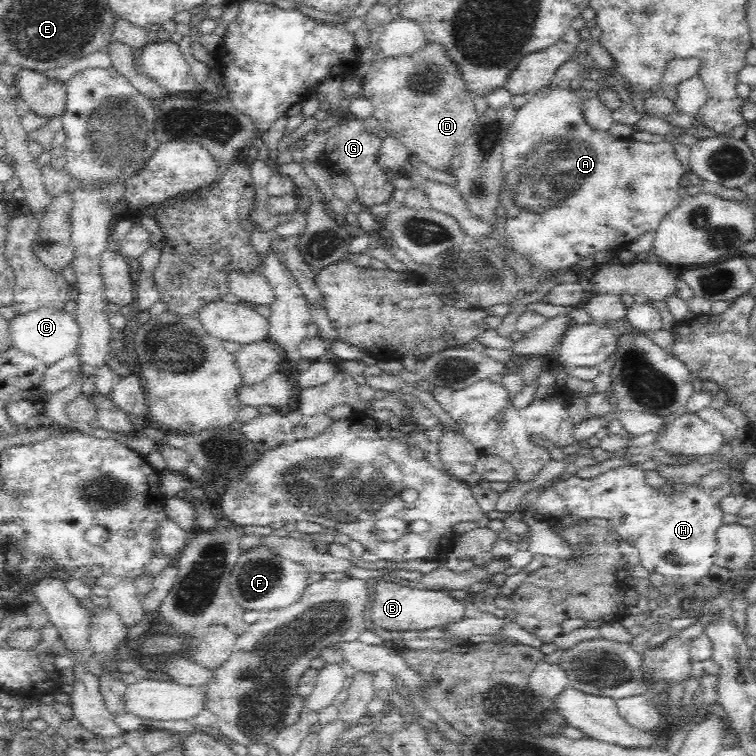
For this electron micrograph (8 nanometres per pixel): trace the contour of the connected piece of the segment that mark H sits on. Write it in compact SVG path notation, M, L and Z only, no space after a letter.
M634 466L612 469L589 480L571 477L562 480L555 486L558 495L564 500L568 513L575 519L604 518L613 527L613 532L619 534L621 539L630 543L640 553L639 565L651 574L660 574L666 577L683 580L697 579L709 574L715 568L719 541L718 530L723 526L720 506L716 505L712 494L707 490L698 490L698 484L686 485L680 496L673 493L671 496L659 494L652 490L644 481L643 471Z

